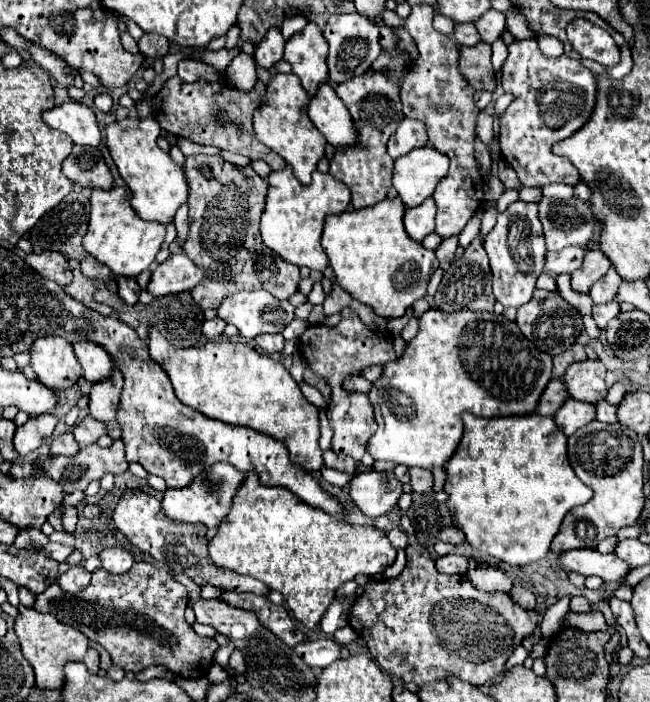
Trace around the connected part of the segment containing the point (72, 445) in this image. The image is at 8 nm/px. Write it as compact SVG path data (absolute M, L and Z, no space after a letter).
M68 432L68 434L62 434L60 438L52 440L50 444L50 450L52 450L52 456L76 456L76 452L80 450L80 446L76 444L74 436Z

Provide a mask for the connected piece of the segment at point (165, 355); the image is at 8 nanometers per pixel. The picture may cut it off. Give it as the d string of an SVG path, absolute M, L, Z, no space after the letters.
M150 328L148 348L150 356L170 376L182 404L208 418L234 426L248 426L284 442L292 464L298 464L308 472L322 468L318 408L306 400L300 386L280 362L258 354L246 344L232 342L208 342L200 348L174 348L156 328Z

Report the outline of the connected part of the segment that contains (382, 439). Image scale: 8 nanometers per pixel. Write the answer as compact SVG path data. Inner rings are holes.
M430 308L430 310L426 310L422 316L420 316L420 332L418 332L418 336L408 344L408 348L406 348L406 352L404 352L404 356L402 358L398 358L396 362L390 362L390 364L386 364L384 366L384 372L382 372L382 382L386 382L386 386L382 386L382 388L372 388L370 390L370 394L368 394L368 398L370 398L370 402L372 402L372 406L374 406L374 410L376 410L376 418L378 420L382 420L382 432L376 432L370 440L368 440L368 454L372 454L372 458L374 460L390 460L390 462L394 462L394 464L404 464L404 466L408 466L408 468L424 468L424 470L432 470L434 466L444 466L450 458L452 458L452 454L456 452L456 448L458 448L458 444L460 444L460 438L462 438L462 418L460 418L460 414L464 412L464 410L468 410L468 412L472 412L472 414L476 414L476 416L486 416L486 418L498 418L498 416L526 416L526 414L534 414L536 412L536 400L540 400L540 396L542 396L542 392L544 392L544 388L546 388L546 384L548 384L548 380L552 378L552 358L546 354L546 352L542 352L540 348L536 348L522 332L520 332L520 328L512 322L512 320L508 320L506 316L502 316L502 314L494 314L494 312L474 312L474 310L460 310L460 312L444 312L444 310L438 310L438 308ZM474 352L474 356L476 356L476 364L478 362L482 362L480 366L476 366L474 370L470 370L468 368L468 356Z

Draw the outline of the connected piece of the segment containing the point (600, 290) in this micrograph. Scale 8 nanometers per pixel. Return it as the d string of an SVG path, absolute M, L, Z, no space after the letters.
M610 266L610 270L606 272L606 276L592 286L590 298L594 300L594 304L612 302L612 300L616 298L616 288L620 288L620 284L622 284L622 278L620 278L618 272Z

